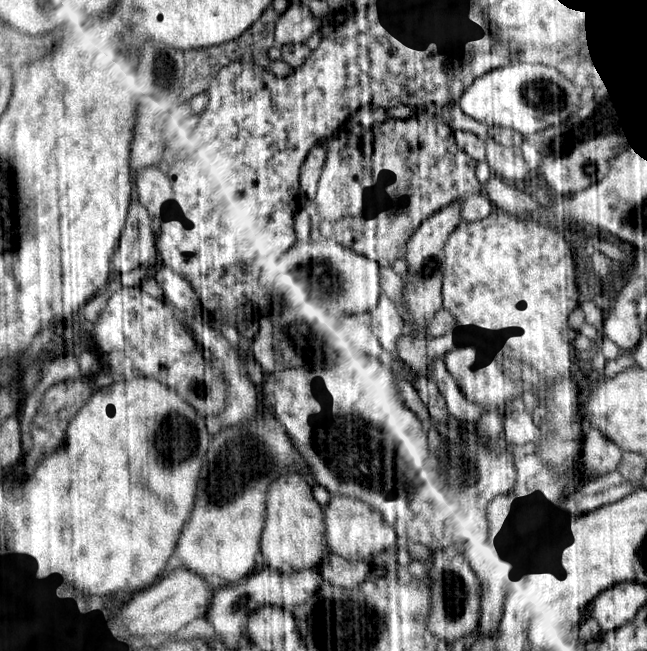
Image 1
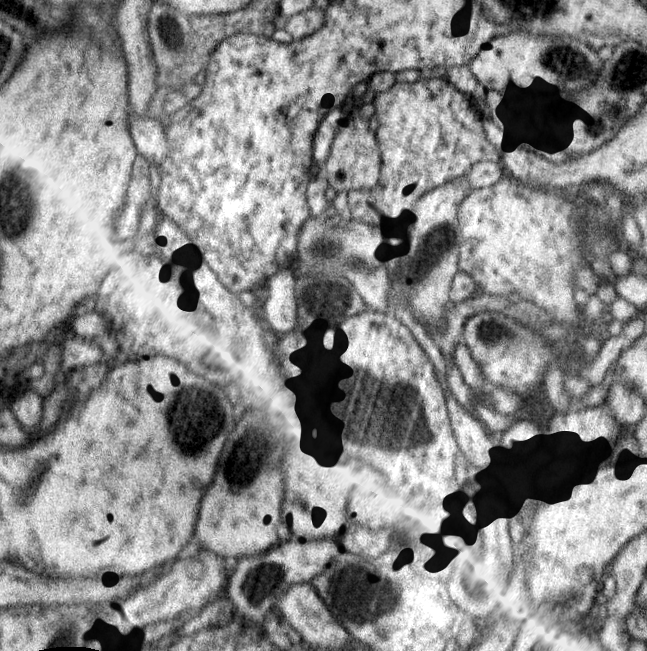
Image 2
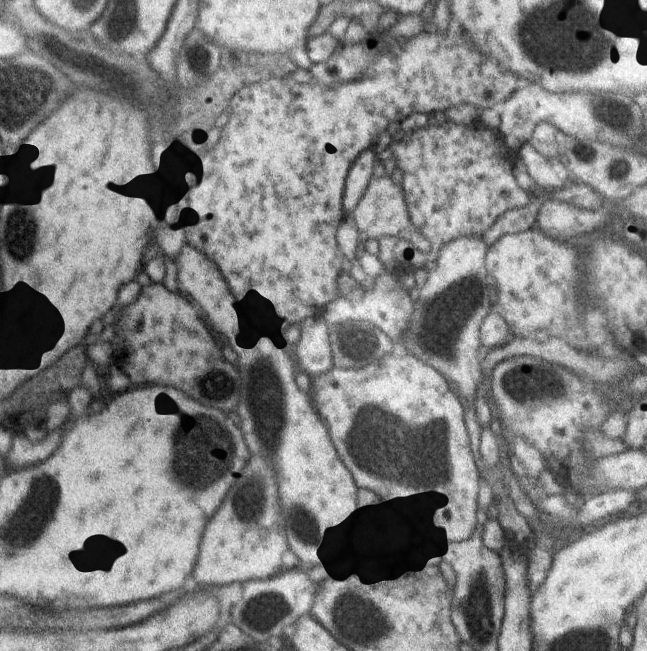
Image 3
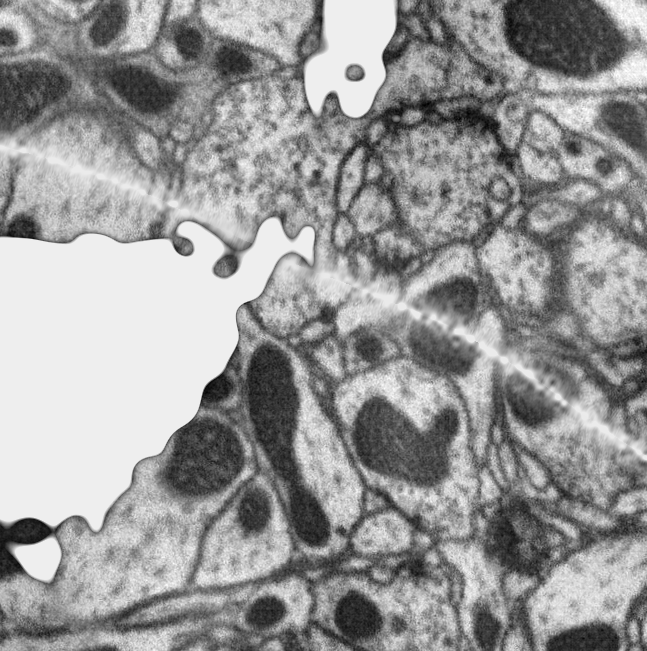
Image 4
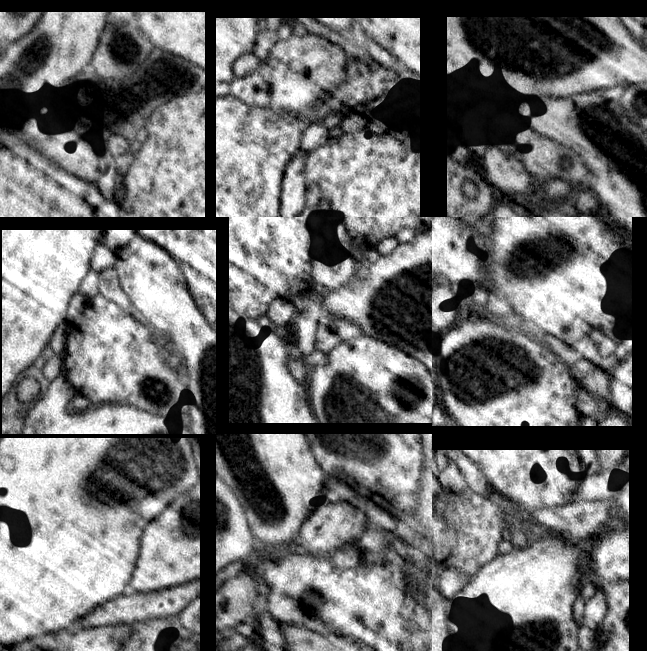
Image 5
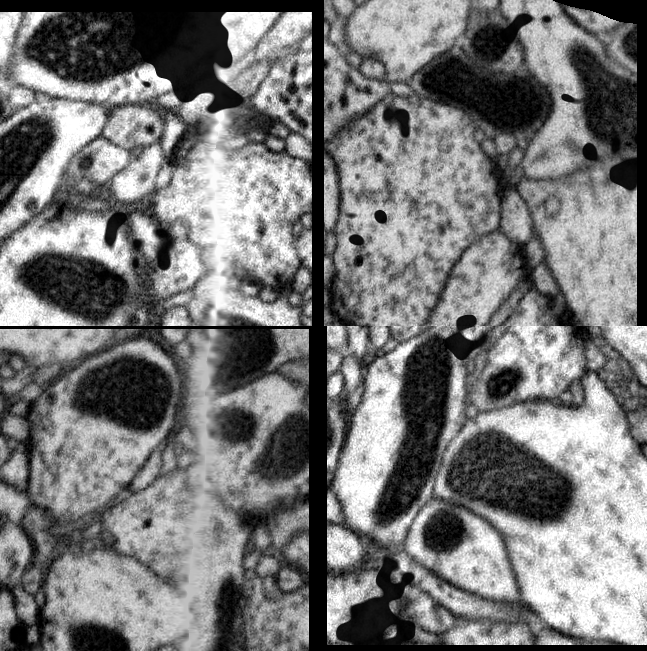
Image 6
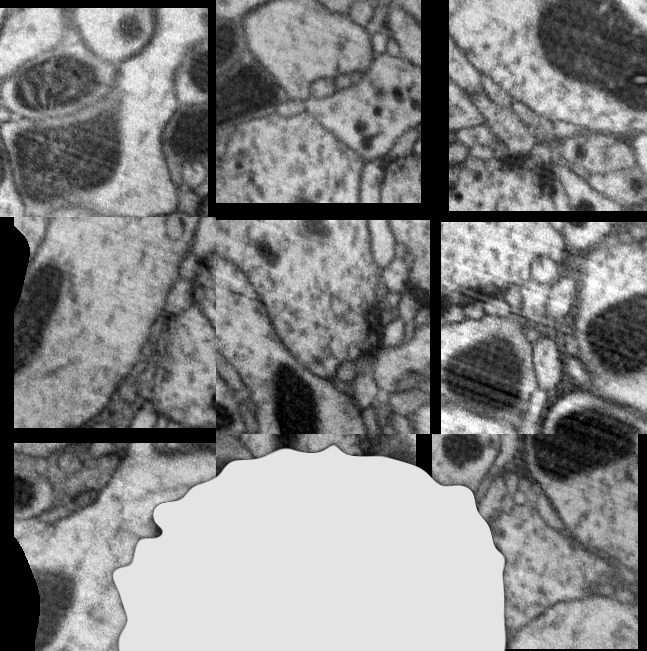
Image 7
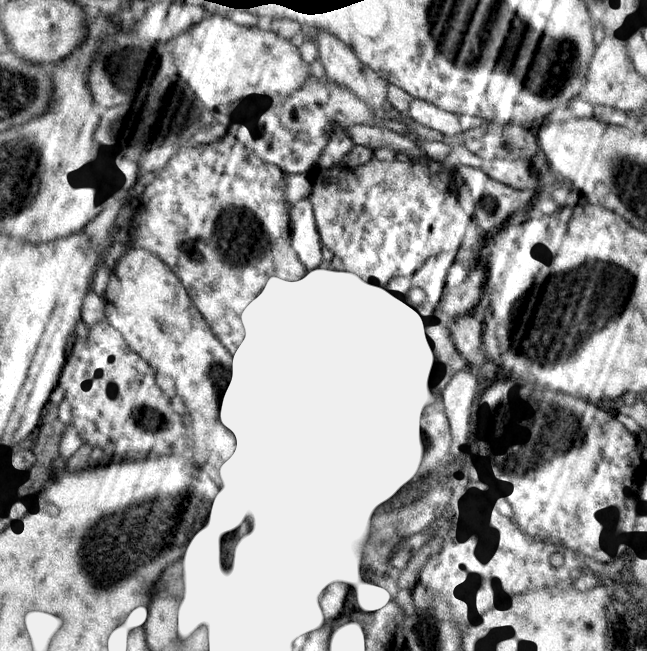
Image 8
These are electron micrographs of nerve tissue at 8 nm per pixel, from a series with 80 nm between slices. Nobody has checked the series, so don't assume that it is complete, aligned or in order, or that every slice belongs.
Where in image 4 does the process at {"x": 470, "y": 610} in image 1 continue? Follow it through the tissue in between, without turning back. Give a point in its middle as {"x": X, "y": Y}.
{"x": 484, "y": 618}

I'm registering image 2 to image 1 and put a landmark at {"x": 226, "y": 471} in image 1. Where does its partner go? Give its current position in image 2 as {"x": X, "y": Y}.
{"x": 250, "y": 445}

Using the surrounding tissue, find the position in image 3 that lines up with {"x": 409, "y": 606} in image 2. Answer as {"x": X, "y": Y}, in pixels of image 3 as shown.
{"x": 417, "y": 637}

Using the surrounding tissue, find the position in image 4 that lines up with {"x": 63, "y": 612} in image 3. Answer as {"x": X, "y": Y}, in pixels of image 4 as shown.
{"x": 69, "y": 615}

